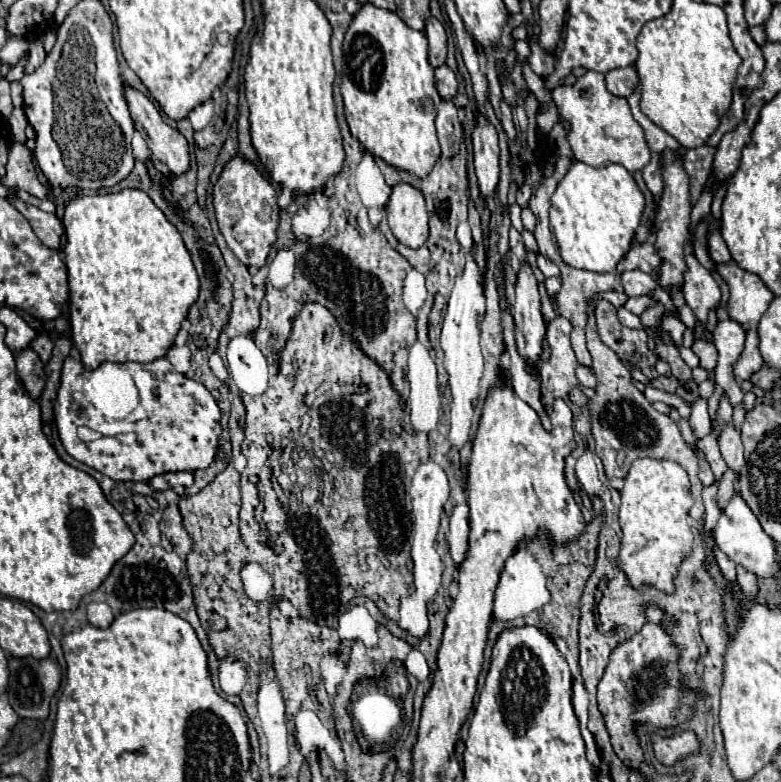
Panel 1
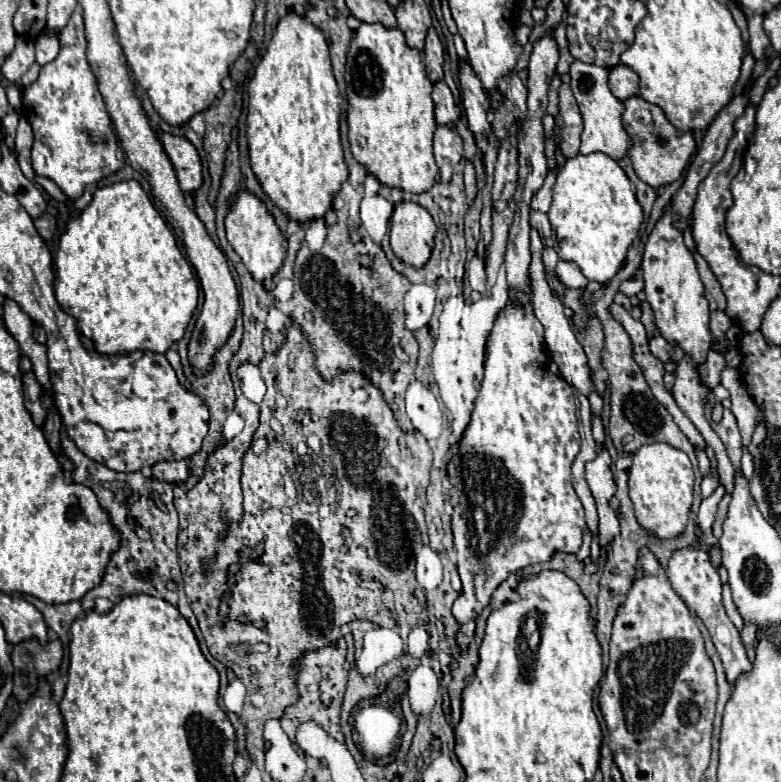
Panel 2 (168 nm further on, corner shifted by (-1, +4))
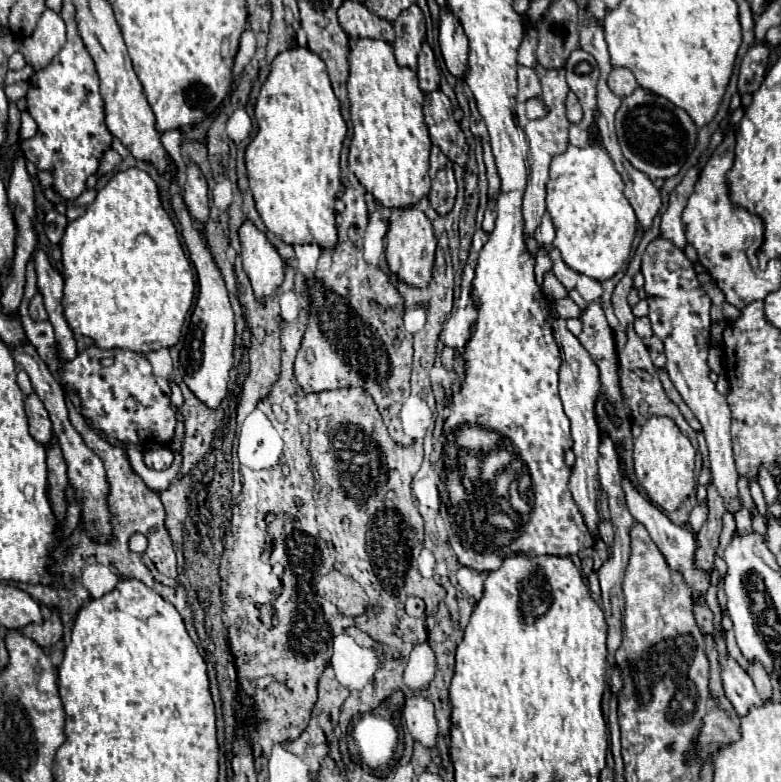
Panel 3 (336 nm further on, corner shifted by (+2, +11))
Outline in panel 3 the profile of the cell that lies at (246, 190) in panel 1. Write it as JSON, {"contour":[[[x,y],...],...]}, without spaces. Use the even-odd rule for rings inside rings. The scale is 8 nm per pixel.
{"contour":[[[244,220],[240,226],[240,256],[244,264],[244,272],[248,274],[254,294],[258,298],[270,296],[284,278],[284,260],[270,244],[268,236],[254,226],[252,220]]]}

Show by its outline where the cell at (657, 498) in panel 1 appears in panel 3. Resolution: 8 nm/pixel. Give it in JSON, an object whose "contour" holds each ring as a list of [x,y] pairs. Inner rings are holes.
{"contour":[[[654,416],[642,426],[634,442],[634,474],[646,498],[662,510],[678,510],[696,490],[694,448],[670,418]]]}

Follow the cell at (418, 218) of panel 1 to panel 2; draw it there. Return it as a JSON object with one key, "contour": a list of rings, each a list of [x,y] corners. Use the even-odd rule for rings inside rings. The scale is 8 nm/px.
{"contour":[[[407,201],[399,203],[393,209],[389,227],[391,249],[395,257],[415,269],[421,269],[431,257],[435,231],[437,227],[433,217],[423,207]]]}

